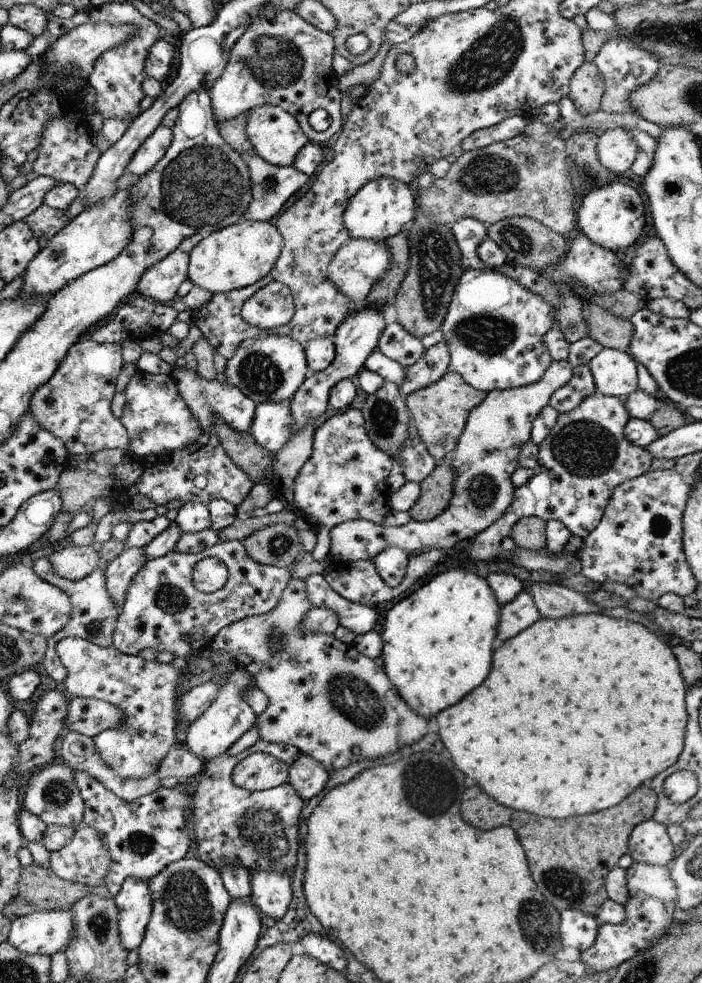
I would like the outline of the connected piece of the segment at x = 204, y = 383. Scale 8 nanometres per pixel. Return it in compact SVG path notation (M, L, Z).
M178 363L173 368L172 378L178 384L180 396L186 400L187 406L191 408L192 414L200 420L201 428L204 433L212 432L217 421L228 422L230 428L238 430L238 432L249 432L251 430L254 414L258 409L258 404L254 400L244 395L236 386L229 383L218 382L218 380L204 380L194 370L188 370L183 363Z

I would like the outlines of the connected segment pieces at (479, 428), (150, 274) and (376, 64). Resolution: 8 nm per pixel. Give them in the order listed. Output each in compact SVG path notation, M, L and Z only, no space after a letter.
M553 361L547 373L536 384L524 386L524 388L510 390L496 390L488 393L481 405L476 406L467 419L467 430L464 430L463 438L451 456L452 467L455 468L456 478L453 488L453 497L450 505L432 521L417 522L413 519L404 526L385 527L368 521L367 519L351 519L341 523L331 531L331 556L336 556L340 561L355 562L373 560L384 550L394 547L403 549L409 554L421 553L430 549L449 549L456 547L463 540L471 540L474 536L484 533L510 509L515 501L515 487L510 476L519 470L519 455L524 444L531 440L531 429L534 418L539 417L544 406L549 405L552 394L562 386L571 382L574 368L567 361Z
M201 233L188 238L175 253L164 258L159 264L153 265L143 275L136 292L141 296L152 298L156 303L170 304L170 300L176 298L180 284L186 280L190 252L203 238Z
M384 42L381 47L379 54L376 54L372 61L364 65L353 66L352 70L348 70L348 74L340 76L340 90L348 91L356 85L370 86L374 80L378 80L378 76L382 74L382 64L390 51L391 42Z

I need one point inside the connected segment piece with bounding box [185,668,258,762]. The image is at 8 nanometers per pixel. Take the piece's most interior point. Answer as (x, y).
(229, 718)

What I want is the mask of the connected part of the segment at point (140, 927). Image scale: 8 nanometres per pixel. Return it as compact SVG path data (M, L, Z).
M136 876L129 877L115 897L119 908L119 932L123 946L130 953L142 945L150 924L154 900L149 883Z

